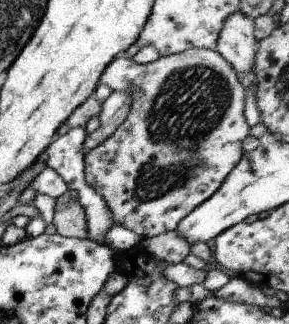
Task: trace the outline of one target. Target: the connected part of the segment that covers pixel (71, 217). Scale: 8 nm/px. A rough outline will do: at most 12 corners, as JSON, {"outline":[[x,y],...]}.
{"outline":[[68,190],[55,198],[61,236],[87,238],[84,210]]}

